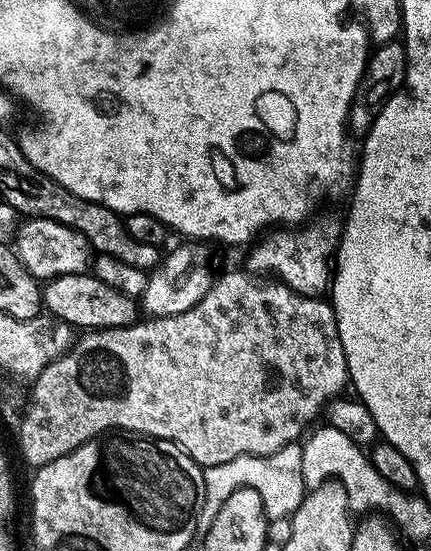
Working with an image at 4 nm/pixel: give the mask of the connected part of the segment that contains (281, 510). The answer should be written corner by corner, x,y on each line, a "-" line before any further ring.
299,442
286,445
269,455
239,455
234,461
226,461
222,465
204,468
204,480
206,481
206,501
202,505
202,517
200,518
200,531
210,529
218,509
222,509
222,501
230,497
243,487
254,489
258,497
262,497
264,512
269,520
287,519
302,505
306,494
304,478
302,477
302,453
303,446

